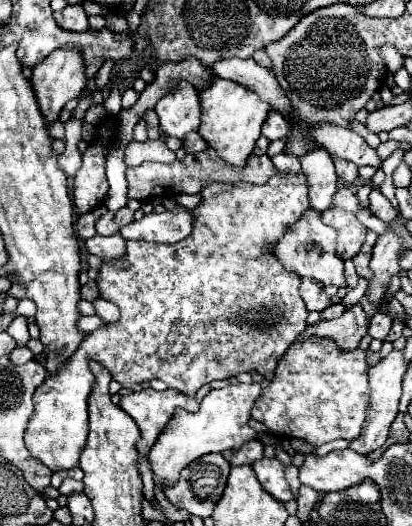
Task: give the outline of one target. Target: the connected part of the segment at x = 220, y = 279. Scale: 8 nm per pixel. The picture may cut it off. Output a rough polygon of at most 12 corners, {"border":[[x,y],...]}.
{"border":[[302,175],[210,183],[192,233],[126,241],[96,329],[34,393],[24,443],[78,467],[94,359],[194,397],[308,327],[270,245]]}

